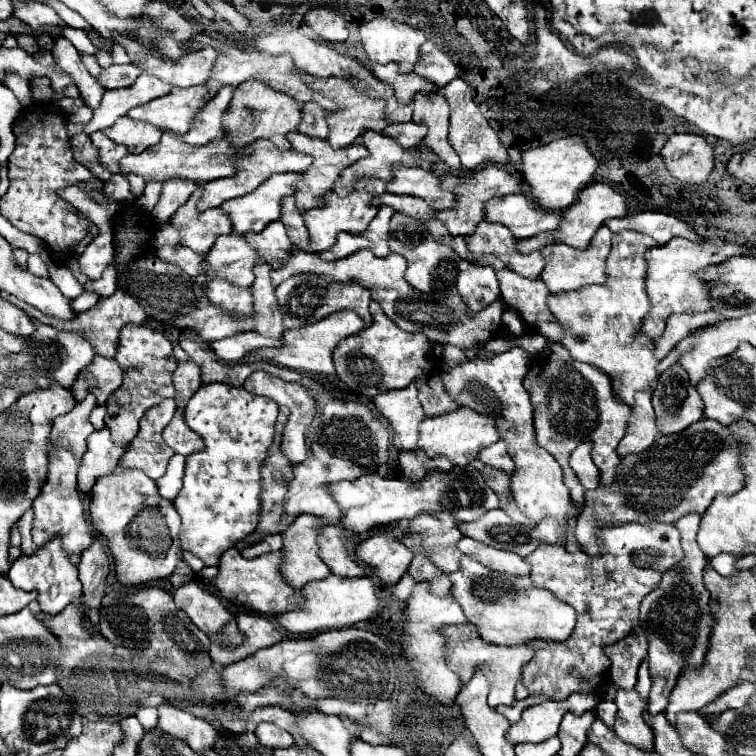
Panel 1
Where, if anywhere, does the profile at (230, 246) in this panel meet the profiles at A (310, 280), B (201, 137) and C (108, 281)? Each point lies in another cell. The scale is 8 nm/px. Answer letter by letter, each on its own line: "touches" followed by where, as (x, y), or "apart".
A: apart
B: apart
C: apart

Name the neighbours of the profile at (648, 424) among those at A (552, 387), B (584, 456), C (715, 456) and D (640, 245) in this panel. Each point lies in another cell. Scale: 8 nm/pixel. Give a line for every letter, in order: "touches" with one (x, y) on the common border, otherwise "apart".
A: touches (623, 433)
B: apart
C: touches (641, 451)
D: touches (636, 392)

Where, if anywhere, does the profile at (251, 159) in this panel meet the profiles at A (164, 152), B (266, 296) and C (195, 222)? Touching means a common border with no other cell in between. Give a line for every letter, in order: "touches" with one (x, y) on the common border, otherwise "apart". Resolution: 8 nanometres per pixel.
A: touches (222, 177)
B: apart
C: touches (199, 199)

